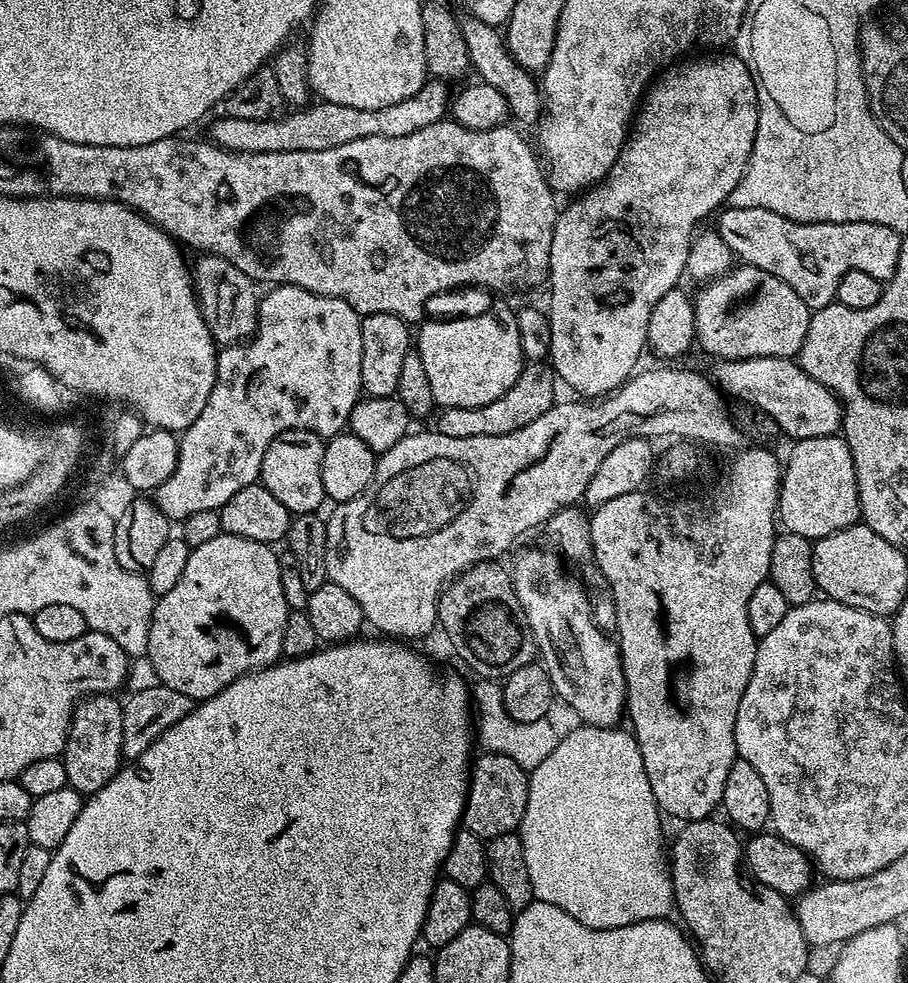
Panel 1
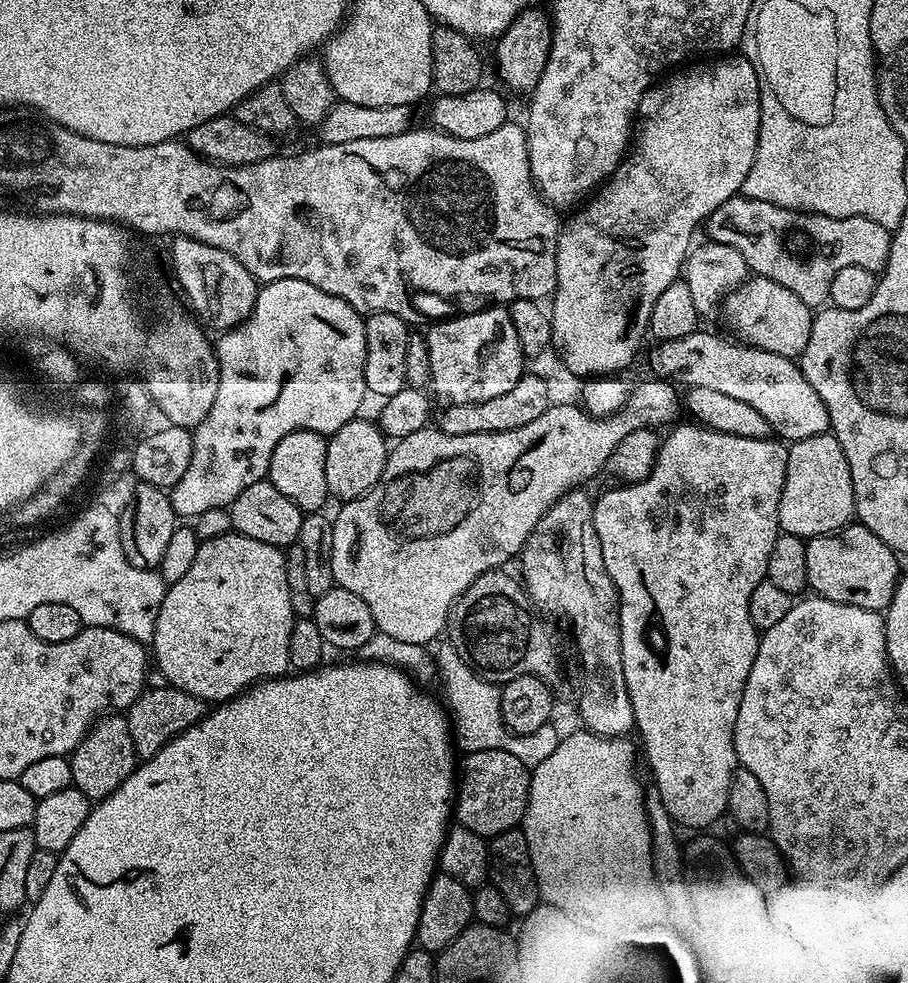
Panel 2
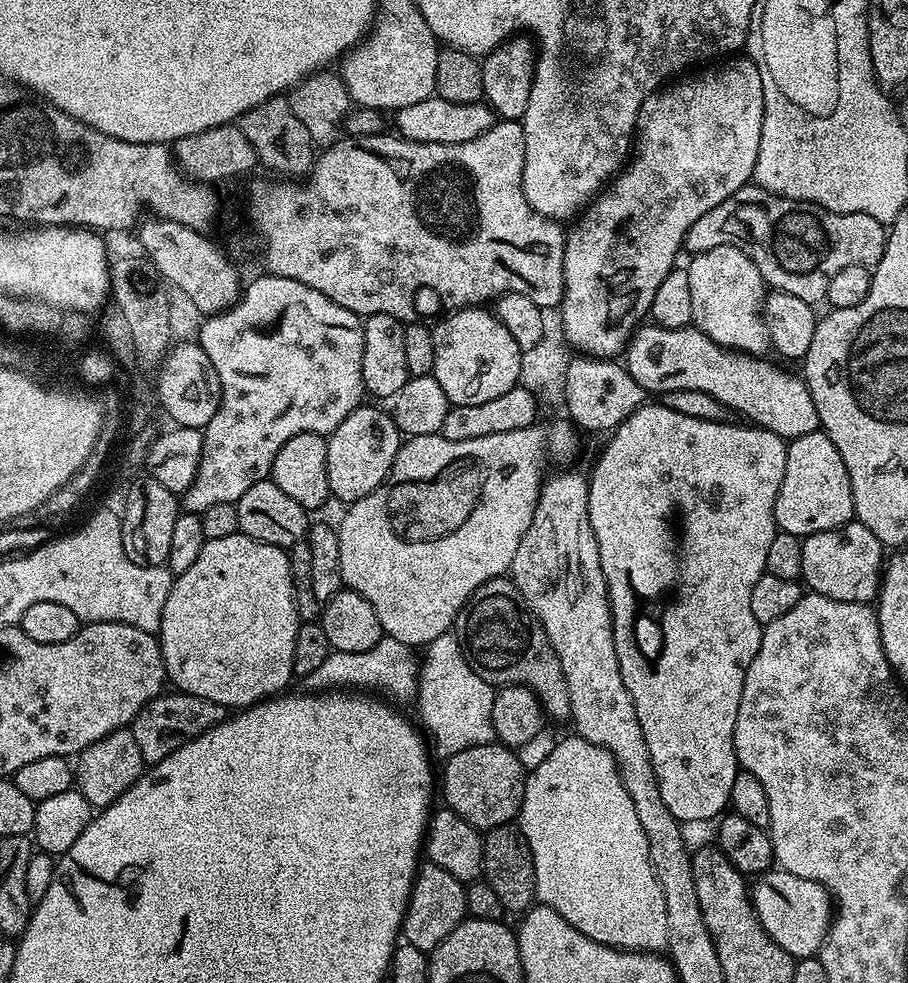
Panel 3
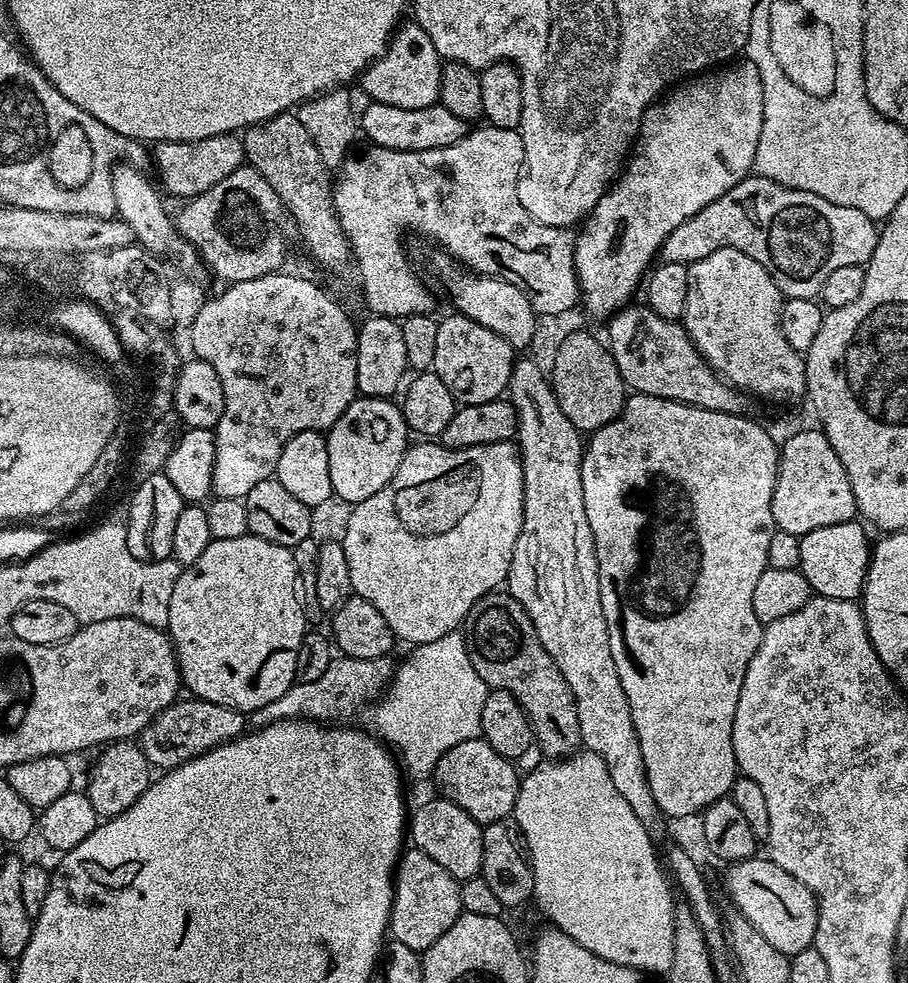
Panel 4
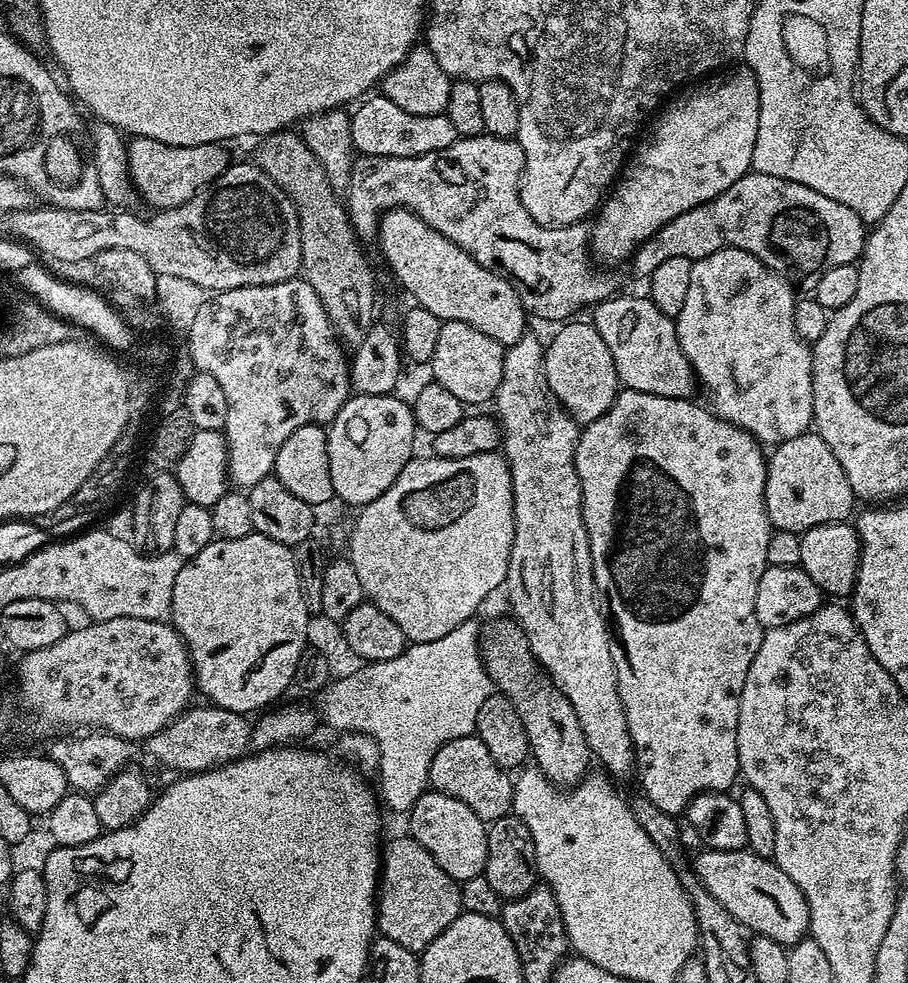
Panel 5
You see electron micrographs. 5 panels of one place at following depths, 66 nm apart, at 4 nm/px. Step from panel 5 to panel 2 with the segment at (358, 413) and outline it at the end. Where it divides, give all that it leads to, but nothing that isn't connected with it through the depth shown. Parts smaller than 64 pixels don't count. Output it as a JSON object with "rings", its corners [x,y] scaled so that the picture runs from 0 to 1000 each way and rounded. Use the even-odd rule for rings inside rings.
{"rings":[[[393,425],[381,429],[381,433],[377,433],[360,445],[359,494],[365,504],[378,511],[402,505],[416,490],[427,469],[428,449],[415,430],[410,428],[409,431],[401,426]]]}

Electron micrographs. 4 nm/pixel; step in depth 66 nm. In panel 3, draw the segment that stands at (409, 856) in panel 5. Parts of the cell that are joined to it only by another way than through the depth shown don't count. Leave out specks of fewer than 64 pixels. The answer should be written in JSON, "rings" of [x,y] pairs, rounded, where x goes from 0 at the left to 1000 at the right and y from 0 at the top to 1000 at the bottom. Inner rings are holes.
{"rings":[[[475,877],[464,878],[458,884],[458,896],[454,898],[454,908],[449,915],[449,925],[445,931],[443,945],[444,959],[474,970],[488,958],[491,950],[496,950],[515,932],[512,896],[500,893],[500,889],[491,889],[487,881]]]}

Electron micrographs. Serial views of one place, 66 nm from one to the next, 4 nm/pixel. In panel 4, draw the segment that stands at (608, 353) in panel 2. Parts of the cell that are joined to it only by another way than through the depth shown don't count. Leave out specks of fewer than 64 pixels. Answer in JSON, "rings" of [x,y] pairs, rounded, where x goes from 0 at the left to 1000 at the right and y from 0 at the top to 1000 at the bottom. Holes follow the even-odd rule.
{"rings":[[[823,59],[785,68],[774,75],[754,80],[710,112],[705,119],[705,133],[694,162],[686,168],[677,186],[663,201],[659,201],[633,237],[632,271],[644,322],[670,323],[688,312],[695,306],[692,304],[696,296],[704,289],[706,292],[707,286],[715,280],[732,242],[747,234],[756,222],[764,222],[764,218],[782,210],[786,201],[795,201],[800,193],[813,189],[813,185],[817,185],[829,174],[840,119],[839,79],[835,75],[835,67]]]}

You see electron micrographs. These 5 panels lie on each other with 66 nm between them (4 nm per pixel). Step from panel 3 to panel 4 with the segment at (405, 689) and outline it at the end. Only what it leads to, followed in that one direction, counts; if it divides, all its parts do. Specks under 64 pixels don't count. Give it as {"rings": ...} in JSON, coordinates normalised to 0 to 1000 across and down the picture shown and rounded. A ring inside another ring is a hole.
{"rings":[[[373,666],[367,668],[363,678],[344,694],[326,693],[309,710],[274,725],[273,734],[279,742],[292,741],[314,731],[345,731],[349,734],[372,734],[377,728],[388,727],[405,710],[413,711],[428,695],[434,675],[428,668],[419,670],[392,670]]]}

